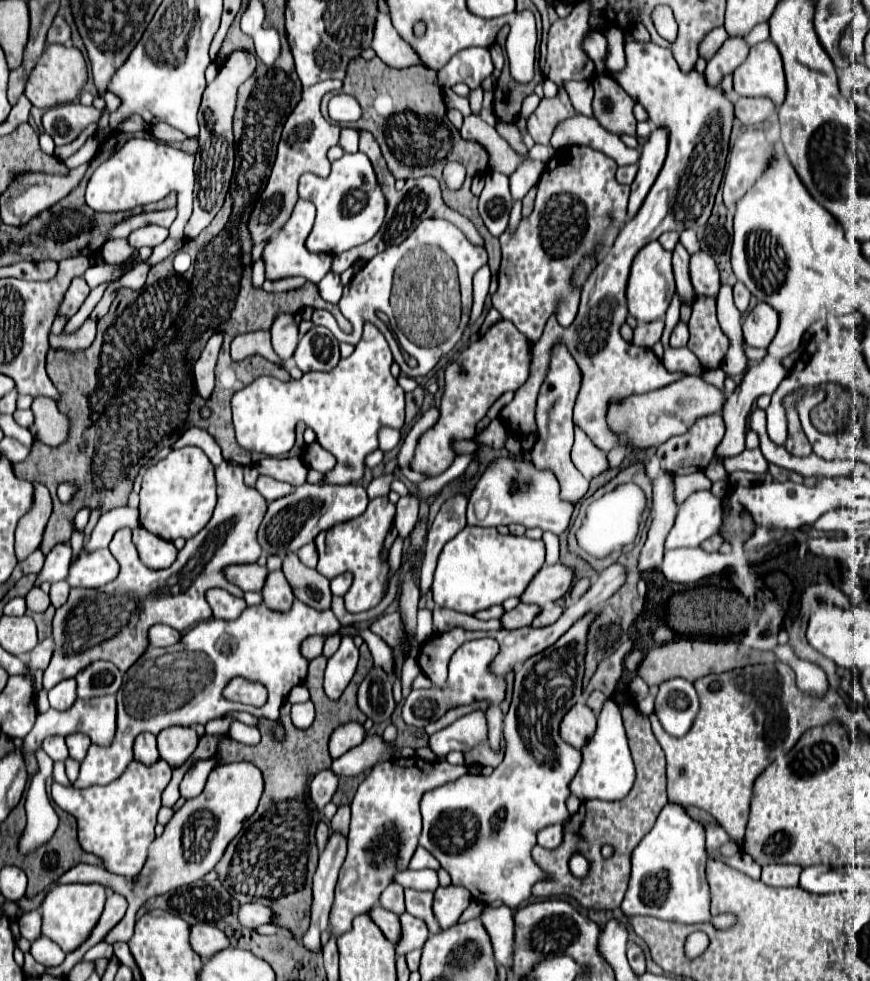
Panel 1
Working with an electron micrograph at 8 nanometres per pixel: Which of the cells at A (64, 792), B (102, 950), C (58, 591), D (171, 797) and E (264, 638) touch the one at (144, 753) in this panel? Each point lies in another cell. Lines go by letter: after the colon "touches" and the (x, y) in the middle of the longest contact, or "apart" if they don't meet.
A: touches (146, 764)
B: apart
C: apart
D: apart
E: touches (137, 737)

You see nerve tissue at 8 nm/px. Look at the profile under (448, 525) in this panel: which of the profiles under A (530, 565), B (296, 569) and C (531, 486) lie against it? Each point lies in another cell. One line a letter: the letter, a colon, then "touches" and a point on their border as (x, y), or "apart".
A: touches (439, 555)
B: apart
C: touches (465, 512)

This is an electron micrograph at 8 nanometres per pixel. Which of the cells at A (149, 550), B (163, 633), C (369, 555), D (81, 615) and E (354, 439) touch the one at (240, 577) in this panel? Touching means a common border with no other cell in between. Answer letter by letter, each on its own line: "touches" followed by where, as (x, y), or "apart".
A: apart
B: apart
C: apart
D: touches (233, 583)
E: apart

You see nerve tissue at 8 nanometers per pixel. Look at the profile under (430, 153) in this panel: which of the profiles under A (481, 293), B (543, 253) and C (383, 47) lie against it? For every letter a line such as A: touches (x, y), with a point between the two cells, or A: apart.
A: touches (490, 268)
B: touches (501, 258)
C: touches (397, 67)

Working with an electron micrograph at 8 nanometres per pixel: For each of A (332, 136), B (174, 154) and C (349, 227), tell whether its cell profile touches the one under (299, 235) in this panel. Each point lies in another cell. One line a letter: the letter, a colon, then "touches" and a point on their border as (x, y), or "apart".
A: touches (287, 219)
B: apart
C: touches (311, 228)

